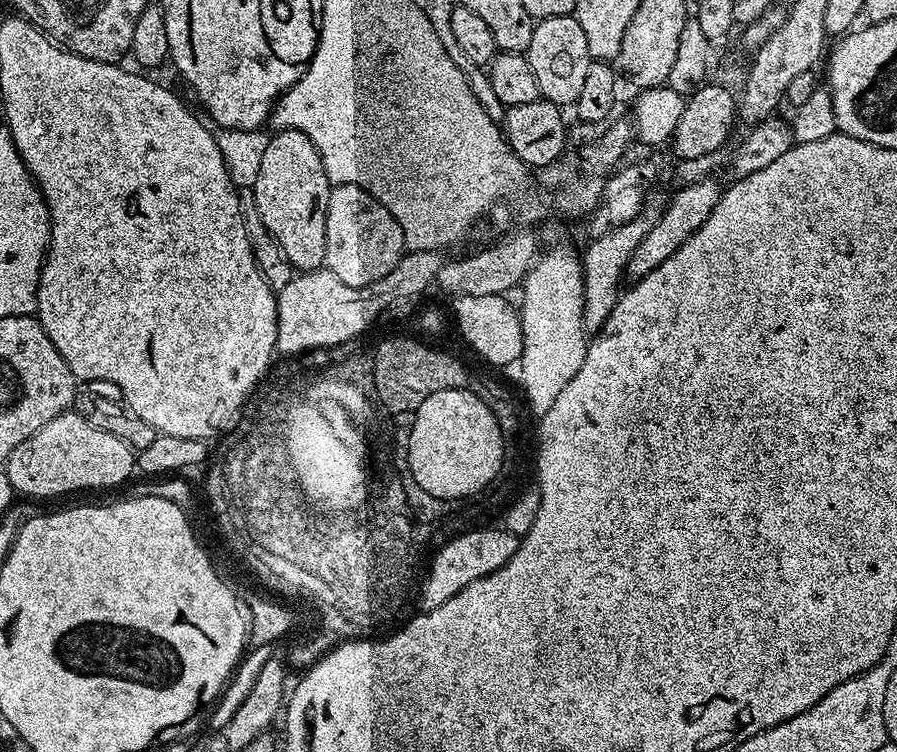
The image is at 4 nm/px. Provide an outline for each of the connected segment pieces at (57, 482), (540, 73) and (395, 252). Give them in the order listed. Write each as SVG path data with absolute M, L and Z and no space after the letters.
M71 410L46 422L42 430L19 444L6 461L13 493L24 498L60 496L79 488L112 488L122 483L132 468L134 472L134 452L126 442L106 434L106 430L98 430L98 426L90 426L90 422Z
M575 15L539 21L526 55L530 70L534 70L541 97L561 106L575 105L582 94L582 85L586 83L586 70L594 62L586 46L586 33L582 31L582 26L578 26Z
M338 184L333 187L326 210L326 250L324 264L346 286L370 286L378 278L386 278L394 266L404 257L404 231L402 226L362 186Z

